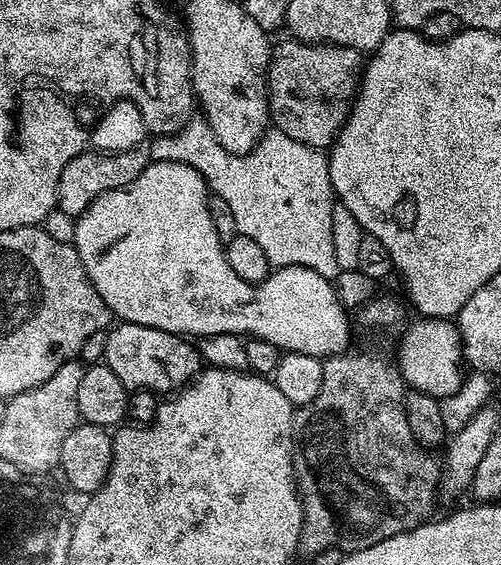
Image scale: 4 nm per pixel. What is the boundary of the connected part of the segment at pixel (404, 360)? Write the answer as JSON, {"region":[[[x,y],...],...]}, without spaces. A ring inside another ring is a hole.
{"region":[[[419,318],[404,333],[398,347],[397,368],[413,390],[437,399],[452,396],[464,380],[463,345],[459,328],[445,318]]]}

